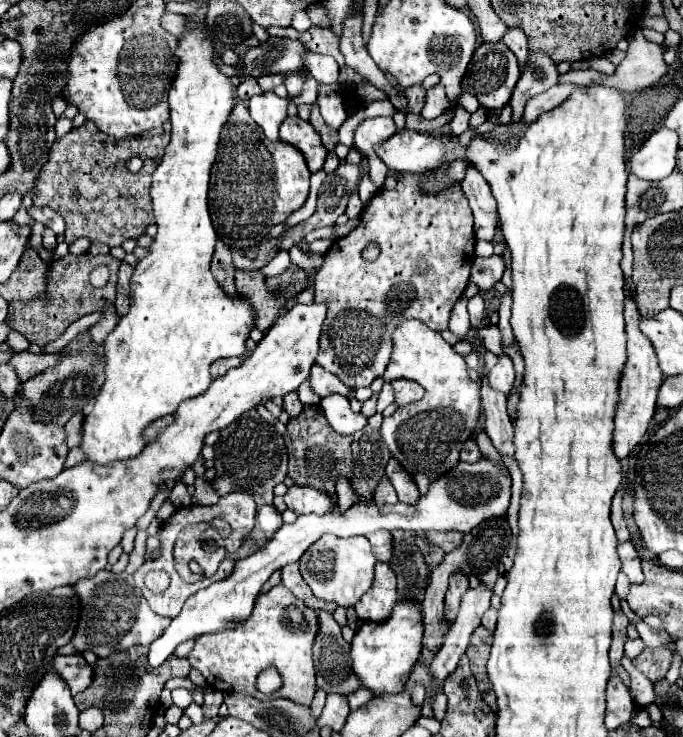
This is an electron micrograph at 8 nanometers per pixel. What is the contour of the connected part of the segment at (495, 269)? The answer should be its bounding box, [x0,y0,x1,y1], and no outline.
[470,255,506,291]

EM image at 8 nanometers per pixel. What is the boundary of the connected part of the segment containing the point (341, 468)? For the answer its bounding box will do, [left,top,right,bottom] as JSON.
[284,405,354,497]

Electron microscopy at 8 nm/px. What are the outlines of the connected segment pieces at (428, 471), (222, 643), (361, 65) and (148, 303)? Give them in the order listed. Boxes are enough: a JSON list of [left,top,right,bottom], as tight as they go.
[[380,319,480,493],[188,585,320,707],[340,5,408,109],[80,3,254,463]]

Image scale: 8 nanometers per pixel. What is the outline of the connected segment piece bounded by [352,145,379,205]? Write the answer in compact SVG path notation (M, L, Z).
M355 145L352 146L352 149L356 149L361 153L362 161L361 167L362 169L362 180L358 186L358 193L360 196L361 201L366 205L368 201L379 191L379 188L372 183L368 174L365 174L365 162L368 162L366 154L360 151Z

